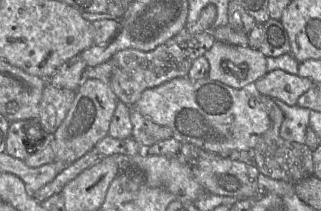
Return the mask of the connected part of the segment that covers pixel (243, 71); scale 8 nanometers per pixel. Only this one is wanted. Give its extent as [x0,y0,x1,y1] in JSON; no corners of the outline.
[204,41,268,89]

